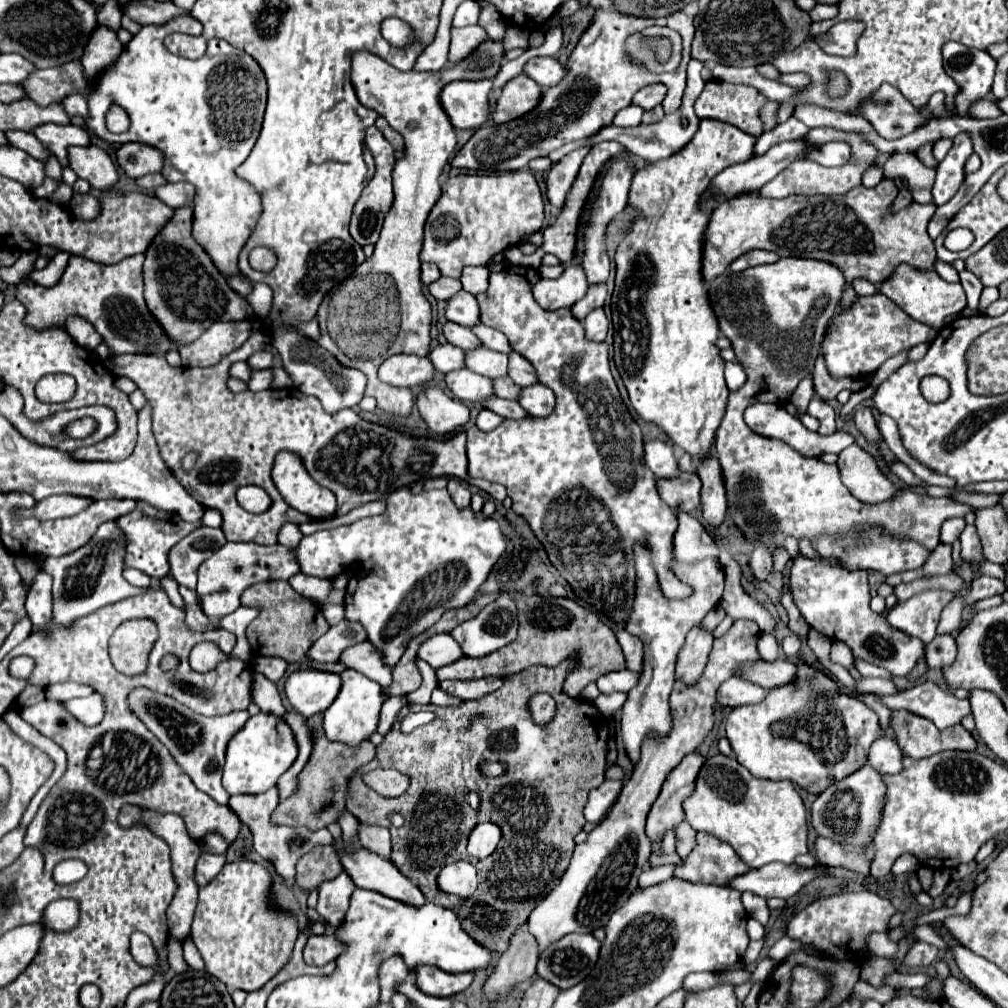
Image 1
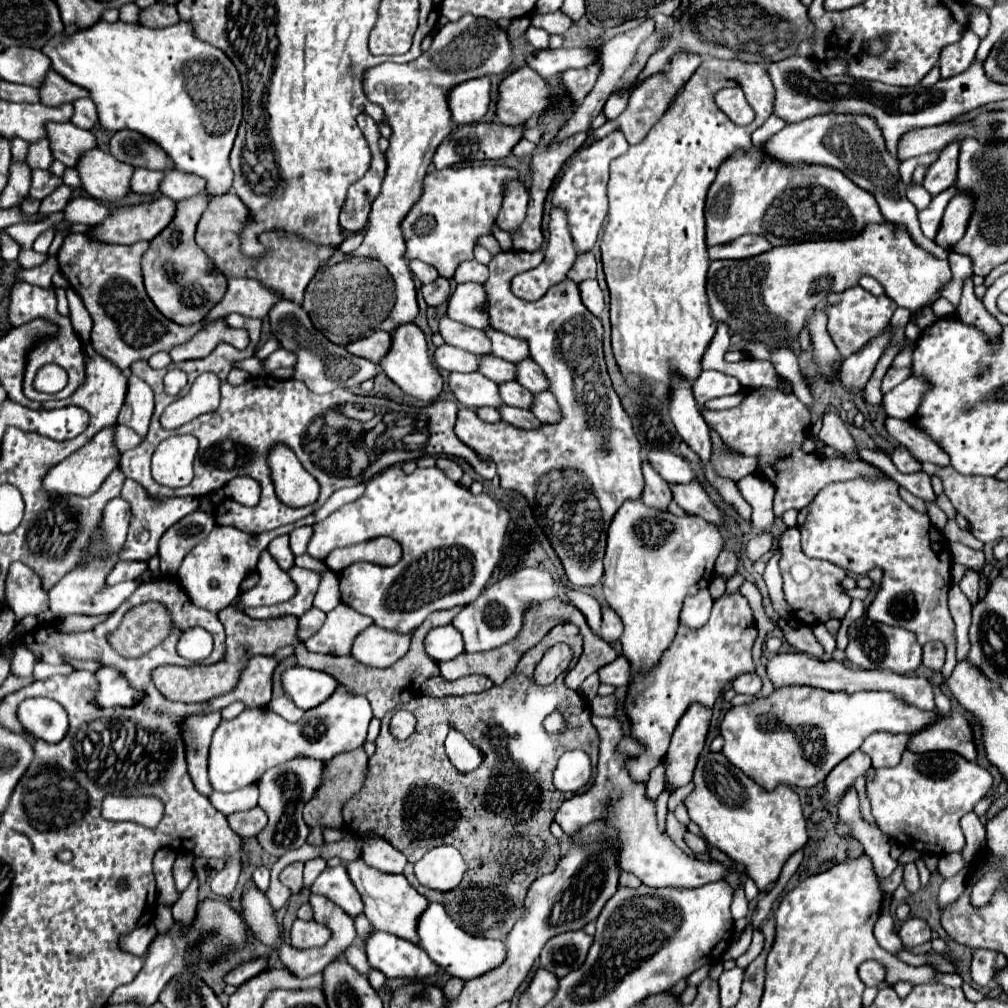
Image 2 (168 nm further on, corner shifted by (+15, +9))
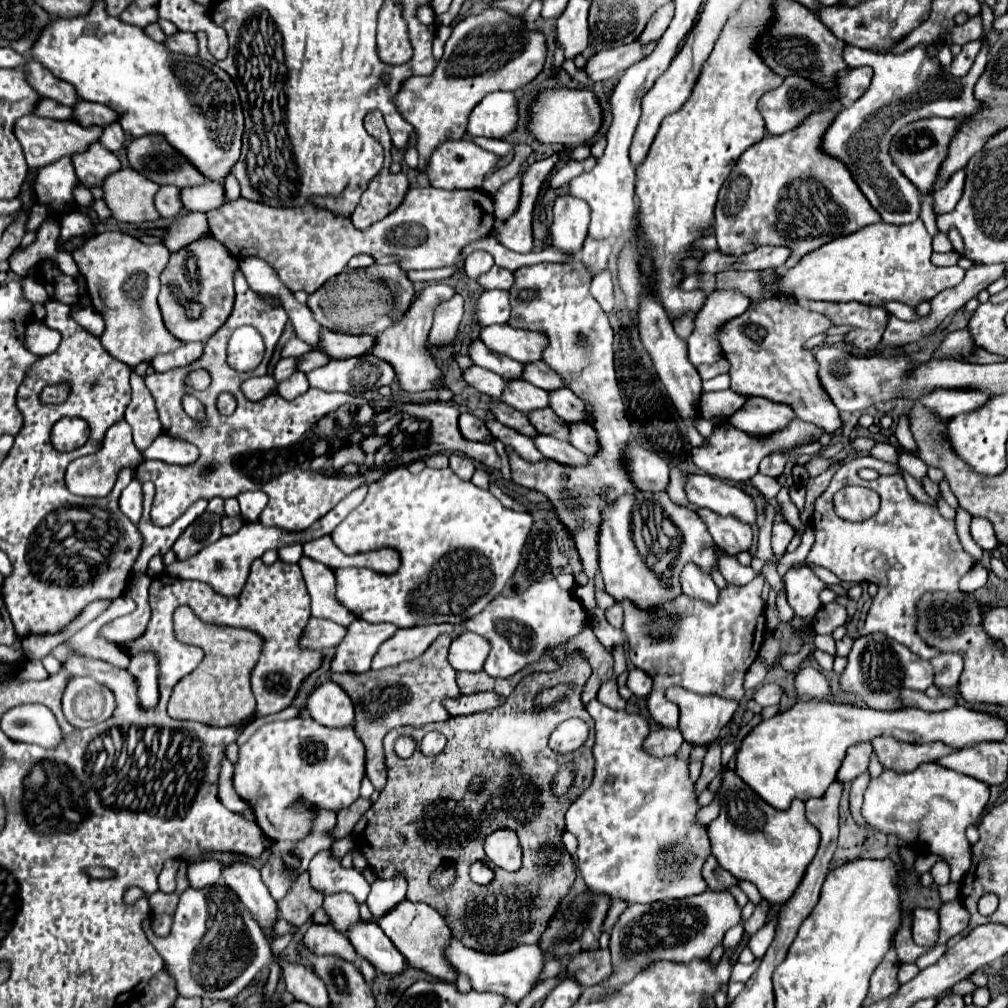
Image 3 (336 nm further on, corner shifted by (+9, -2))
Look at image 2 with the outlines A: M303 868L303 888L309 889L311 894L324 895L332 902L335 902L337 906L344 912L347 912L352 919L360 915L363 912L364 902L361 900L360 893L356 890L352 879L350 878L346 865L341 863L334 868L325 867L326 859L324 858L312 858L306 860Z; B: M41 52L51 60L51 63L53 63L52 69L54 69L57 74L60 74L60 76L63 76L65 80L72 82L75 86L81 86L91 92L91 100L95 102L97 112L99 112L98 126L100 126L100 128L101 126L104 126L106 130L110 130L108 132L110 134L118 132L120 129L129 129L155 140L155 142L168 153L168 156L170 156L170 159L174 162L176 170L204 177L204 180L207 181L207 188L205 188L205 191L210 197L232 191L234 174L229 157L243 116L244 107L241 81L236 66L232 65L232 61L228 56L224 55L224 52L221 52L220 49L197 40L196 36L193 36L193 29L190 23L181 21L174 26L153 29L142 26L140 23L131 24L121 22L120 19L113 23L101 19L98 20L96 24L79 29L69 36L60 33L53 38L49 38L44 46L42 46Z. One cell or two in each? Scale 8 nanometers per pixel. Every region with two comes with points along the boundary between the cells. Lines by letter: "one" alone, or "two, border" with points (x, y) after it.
A: two, border (325, 867), (312, 881), (309, 889)
B: one

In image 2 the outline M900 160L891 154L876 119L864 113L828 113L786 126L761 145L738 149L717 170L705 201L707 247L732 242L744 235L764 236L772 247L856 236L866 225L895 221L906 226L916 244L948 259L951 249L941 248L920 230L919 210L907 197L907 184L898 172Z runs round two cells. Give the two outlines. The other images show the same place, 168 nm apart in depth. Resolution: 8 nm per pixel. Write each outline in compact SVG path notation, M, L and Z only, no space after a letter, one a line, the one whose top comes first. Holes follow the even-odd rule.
M828 113L812 116L786 126L764 142L764 150L773 159L789 163L805 162L837 168L848 179L863 188L874 197L877 207L885 221L895 221L906 226L916 244L927 252L948 259L951 249L941 248L935 241L929 240L920 230L919 210L907 197L907 184L904 184L900 172L900 160L891 154L876 119L864 113Z
M761 145L738 149L717 170L705 201L707 247L732 242L744 235L764 236L772 247L817 240L842 240L856 236L866 225L885 222L874 197L859 188L837 168L773 159Z

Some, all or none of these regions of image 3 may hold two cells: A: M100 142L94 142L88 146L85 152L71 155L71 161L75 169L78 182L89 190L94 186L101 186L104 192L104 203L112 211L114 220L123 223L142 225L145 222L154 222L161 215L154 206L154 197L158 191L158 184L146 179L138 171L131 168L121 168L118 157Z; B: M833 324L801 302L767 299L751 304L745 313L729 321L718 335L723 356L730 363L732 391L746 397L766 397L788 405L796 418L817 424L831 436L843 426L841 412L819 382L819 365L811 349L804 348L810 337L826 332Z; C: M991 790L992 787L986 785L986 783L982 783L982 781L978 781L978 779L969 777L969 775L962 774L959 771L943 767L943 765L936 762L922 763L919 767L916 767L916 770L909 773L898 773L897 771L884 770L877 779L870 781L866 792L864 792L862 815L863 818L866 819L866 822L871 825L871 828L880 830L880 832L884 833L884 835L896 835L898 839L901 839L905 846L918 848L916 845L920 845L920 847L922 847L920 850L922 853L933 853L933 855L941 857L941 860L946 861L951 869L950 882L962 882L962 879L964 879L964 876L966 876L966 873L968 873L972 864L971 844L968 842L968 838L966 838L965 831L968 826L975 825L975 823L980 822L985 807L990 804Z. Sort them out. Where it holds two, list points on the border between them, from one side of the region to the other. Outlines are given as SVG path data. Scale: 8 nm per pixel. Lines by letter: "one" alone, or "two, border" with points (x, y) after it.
A: two, border (121, 168), (111, 172), (103, 180), (101, 186)
B: one
C: one

